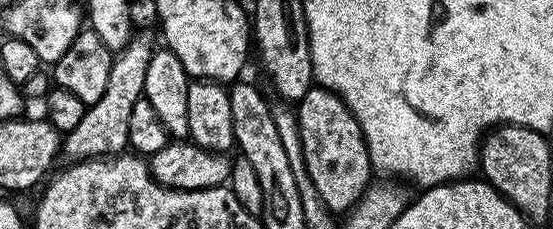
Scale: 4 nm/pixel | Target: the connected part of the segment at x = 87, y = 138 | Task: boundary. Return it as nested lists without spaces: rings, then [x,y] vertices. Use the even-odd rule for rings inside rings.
[[[147,33],[132,34],[129,45],[125,45],[125,49],[112,58],[109,81],[105,85],[101,101],[90,104],[85,117],[81,117],[81,125],[66,132],[61,151],[64,156],[68,155],[68,160],[110,157],[128,150],[129,116],[134,103],[143,98],[145,73],[149,70],[149,61],[153,54],[149,36],[151,35]]]

